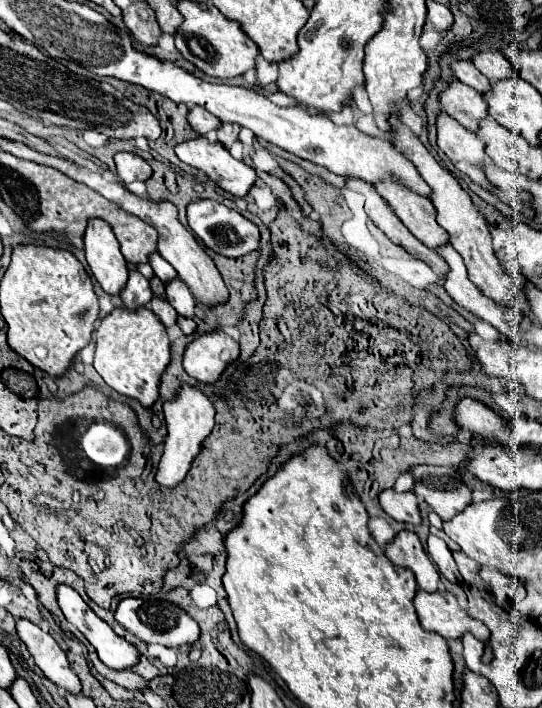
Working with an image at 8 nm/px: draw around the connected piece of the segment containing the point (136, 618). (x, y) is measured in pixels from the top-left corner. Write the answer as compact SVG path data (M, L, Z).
M123 598L117 606L115 612L115 620L127 628L129 632L133 632L137 638L145 640L147 644L163 644L169 648L179 648L183 644L193 644L199 640L199 624L177 604L169 602L169 600L161 600L161 598L153 598L153 600L143 600L143 598Z

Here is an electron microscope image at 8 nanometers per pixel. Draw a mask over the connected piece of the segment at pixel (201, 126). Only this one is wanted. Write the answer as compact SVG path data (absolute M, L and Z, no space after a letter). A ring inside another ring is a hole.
M191 106L187 112L187 122L191 124L191 128L195 132L199 132L201 136L205 136L209 130L215 130L219 126L219 120L215 116L211 116L205 108L201 106Z

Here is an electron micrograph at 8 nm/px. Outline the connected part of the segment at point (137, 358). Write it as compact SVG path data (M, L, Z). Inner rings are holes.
M147 306L137 310L115 308L111 314L103 316L97 332L97 352L95 370L103 380L115 388L119 394L139 400L143 406L151 406L159 398L159 378L169 364L169 336L163 322Z

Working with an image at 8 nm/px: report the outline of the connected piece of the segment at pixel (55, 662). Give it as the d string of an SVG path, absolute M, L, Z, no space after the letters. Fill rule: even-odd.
M15 618L17 634L27 644L35 664L43 670L43 674L63 690L81 690L77 674L71 670L65 652L55 642L49 632L43 632L39 626L29 622L27 618Z

